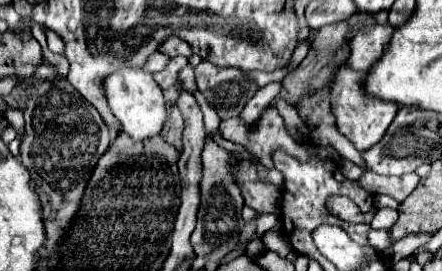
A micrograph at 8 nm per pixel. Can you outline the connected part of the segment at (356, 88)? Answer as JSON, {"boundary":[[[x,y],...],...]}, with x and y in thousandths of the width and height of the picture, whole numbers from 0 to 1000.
{"boundary":[[[778,240],[760,269],[760,306],[751,314],[747,343],[751,343],[751,410],[760,424],[765,483],[774,483],[774,498],[783,498],[810,557],[833,557],[837,542],[846,542],[846,528],[860,528],[864,498],[873,491],[878,461],[887,454],[900,410],[900,387],[824,351],[819,299],[824,299],[824,269],[805,269]]]}

